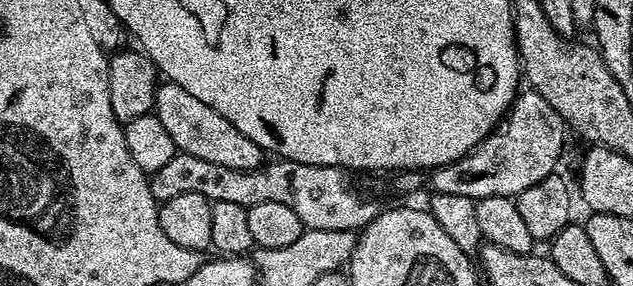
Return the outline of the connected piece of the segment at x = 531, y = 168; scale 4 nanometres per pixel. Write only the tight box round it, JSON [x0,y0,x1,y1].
[429,89,564,200]

